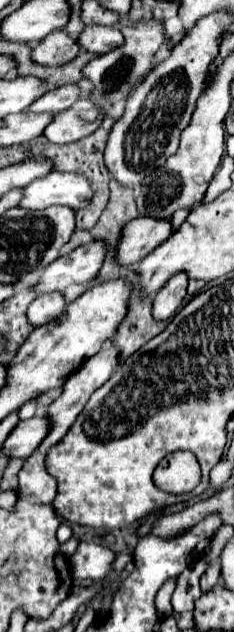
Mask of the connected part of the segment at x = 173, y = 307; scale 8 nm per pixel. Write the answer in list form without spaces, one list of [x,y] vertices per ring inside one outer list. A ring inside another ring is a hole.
[[[184,273],[172,277],[154,297],[152,301],[152,315],[156,321],[166,321],[170,317],[174,317],[186,297],[186,287],[188,287],[188,279]]]

